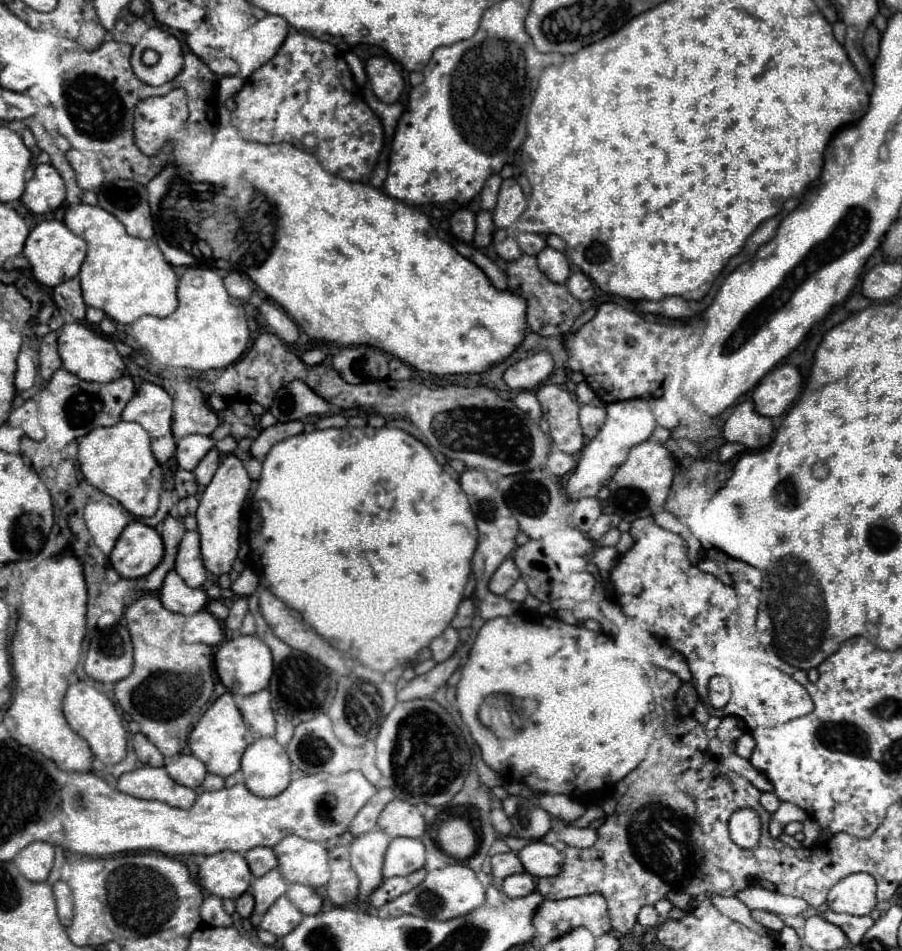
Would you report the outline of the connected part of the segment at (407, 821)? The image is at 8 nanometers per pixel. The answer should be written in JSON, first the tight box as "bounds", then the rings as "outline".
{"bounds":[377,799,425,839],"outline":[[[393,799],[377,821],[389,837],[413,837],[419,839],[425,833],[425,819],[419,809],[407,801]]]}

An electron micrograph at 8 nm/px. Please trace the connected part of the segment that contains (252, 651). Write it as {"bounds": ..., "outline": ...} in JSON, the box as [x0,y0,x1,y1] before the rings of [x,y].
{"bounds":[215,635,273,695],"outline":[[[239,635],[235,639],[229,639],[221,643],[221,647],[215,653],[215,671],[221,679],[221,683],[229,689],[229,693],[235,695],[251,695],[257,691],[267,689],[269,679],[273,675],[273,659],[269,653],[269,647],[255,635]]]}

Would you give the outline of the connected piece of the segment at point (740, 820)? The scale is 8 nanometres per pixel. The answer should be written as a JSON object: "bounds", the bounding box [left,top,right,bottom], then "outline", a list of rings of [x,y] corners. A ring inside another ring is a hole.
{"bounds":[729,809,761,849],"outline":[[[737,809],[729,819],[731,839],[743,849],[755,849],[761,837],[761,819],[755,809]]]}

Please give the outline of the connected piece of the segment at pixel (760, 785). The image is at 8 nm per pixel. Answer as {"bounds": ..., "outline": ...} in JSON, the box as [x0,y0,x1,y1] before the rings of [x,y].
{"bounds":[727,753,773,791],"outline":[[[729,753],[729,757],[727,757],[727,767],[729,767],[731,771],[739,773],[741,777],[749,779],[749,781],[751,781],[757,789],[761,789],[761,791],[771,791],[771,789],[773,789],[773,785],[769,785],[767,777],[761,777],[761,773],[757,773],[757,771],[753,769],[753,765],[751,765],[747,759],[739,757],[737,753]]]}

